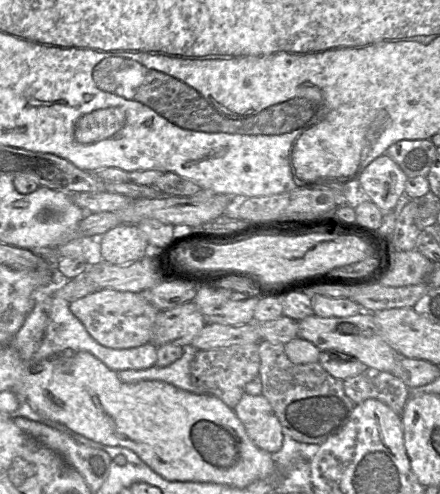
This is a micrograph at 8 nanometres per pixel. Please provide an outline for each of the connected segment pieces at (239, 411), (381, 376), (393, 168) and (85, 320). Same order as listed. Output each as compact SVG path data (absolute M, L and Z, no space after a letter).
M244 393L233 410L258 448L270 454L282 448L285 436L282 426L269 401L262 394Z
M367 368L361 374L343 381L346 396L356 405L367 400L377 399L389 406L395 413L401 415L409 398L409 388L405 383L391 372Z
M387 154L375 158L358 177L360 185L366 194L366 199L374 203L380 209L383 216L393 211L401 197L405 196L407 179L408 177L399 165Z
M98 289L69 303L69 309L95 341L112 349L129 349L151 342L158 313L142 294L113 289Z

